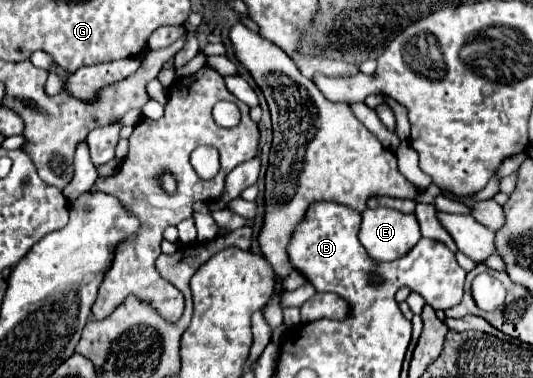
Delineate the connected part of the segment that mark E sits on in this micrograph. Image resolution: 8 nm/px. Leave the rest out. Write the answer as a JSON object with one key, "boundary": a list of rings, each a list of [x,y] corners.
{"boundary":[[[375,208],[375,210],[363,212],[359,242],[365,246],[369,258],[375,262],[387,262],[387,260],[395,260],[395,258],[403,256],[419,242],[419,238],[421,238],[421,232],[419,232],[415,214],[403,214],[403,212],[391,210],[391,208]]]}

